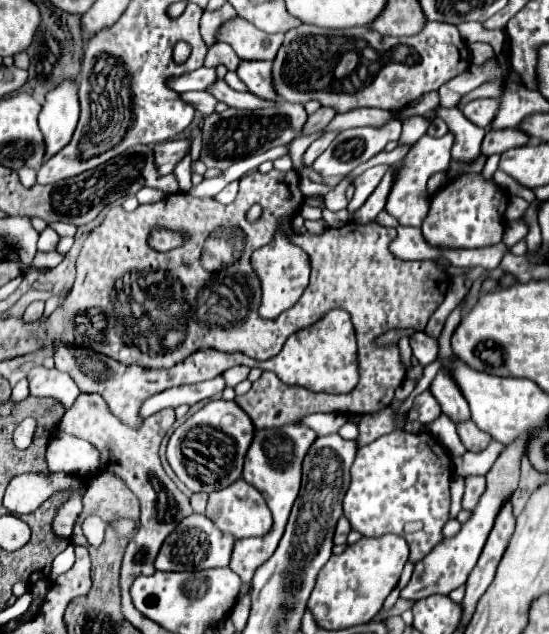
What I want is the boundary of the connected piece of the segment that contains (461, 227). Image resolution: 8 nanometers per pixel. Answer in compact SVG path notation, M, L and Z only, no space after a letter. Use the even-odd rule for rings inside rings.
M461 174L439 188L429 202L429 214L421 224L425 242L439 248L483 248L503 240L507 194L481 174Z

